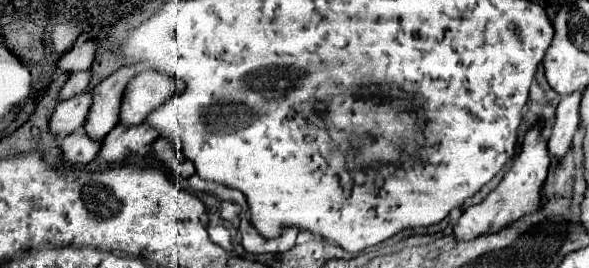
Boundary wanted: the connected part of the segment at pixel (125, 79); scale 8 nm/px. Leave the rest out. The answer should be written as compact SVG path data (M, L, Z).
M121 67L93 89L91 113L87 113L87 123L83 125L83 131L87 131L87 135L93 139L103 139L107 131L117 125L123 89L135 73L135 67Z

